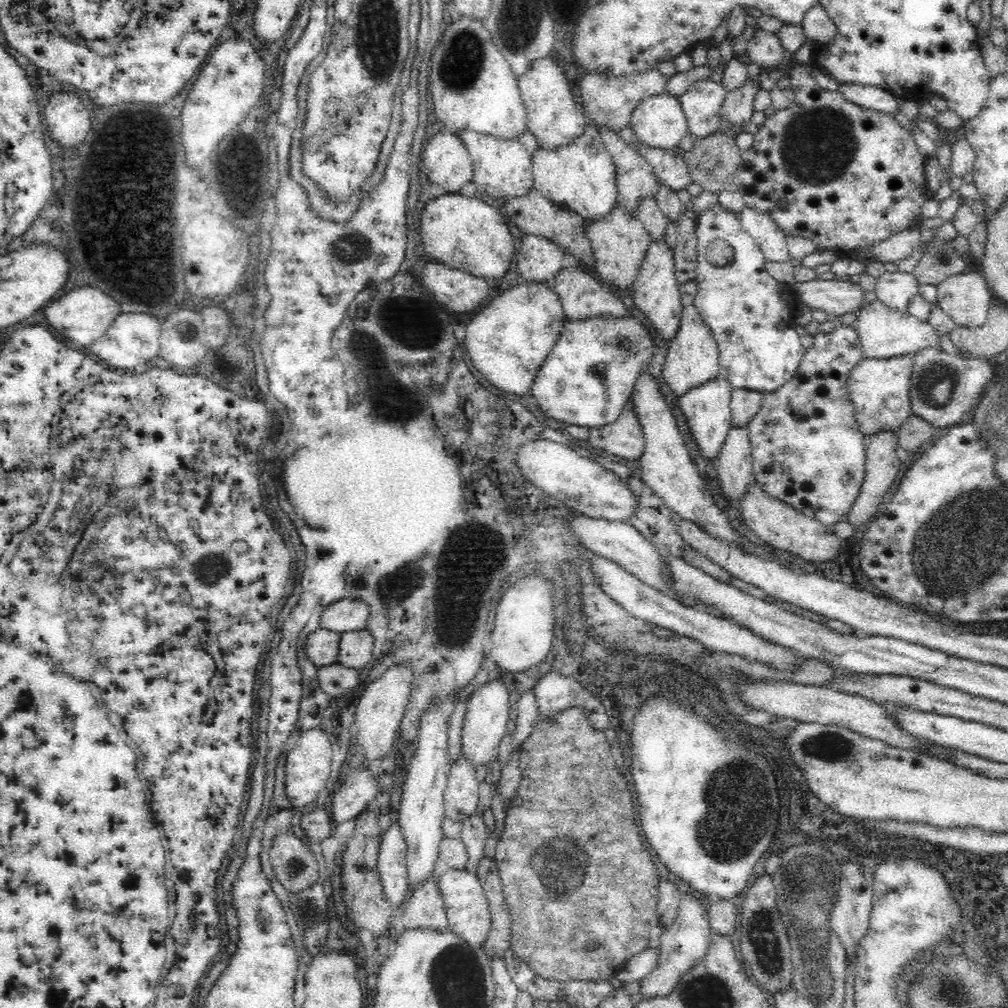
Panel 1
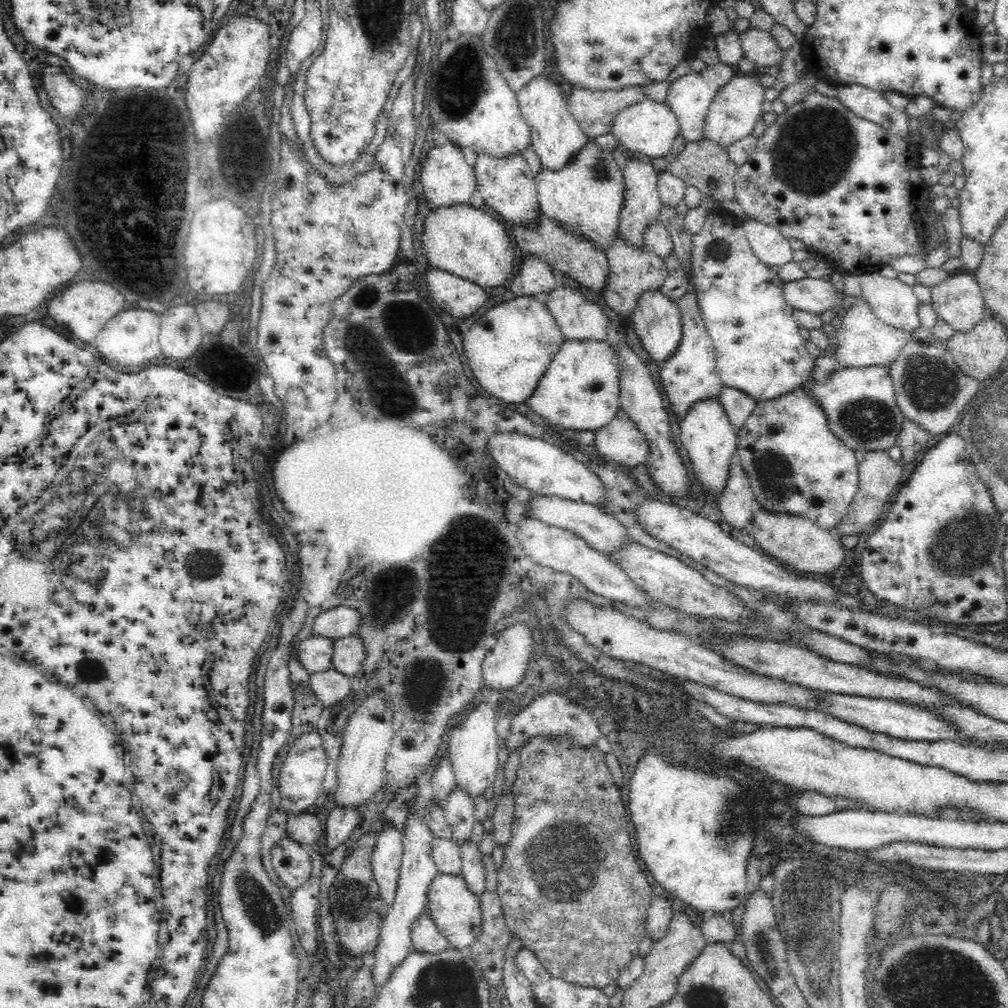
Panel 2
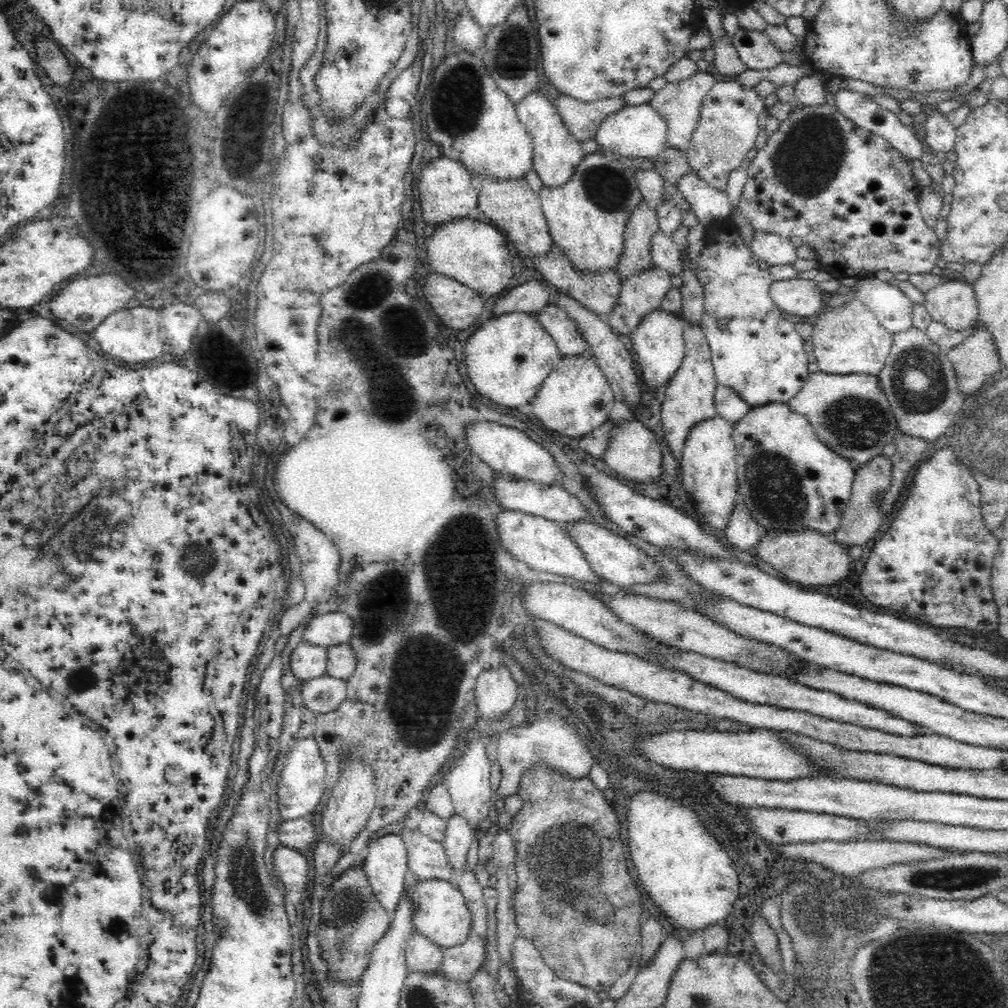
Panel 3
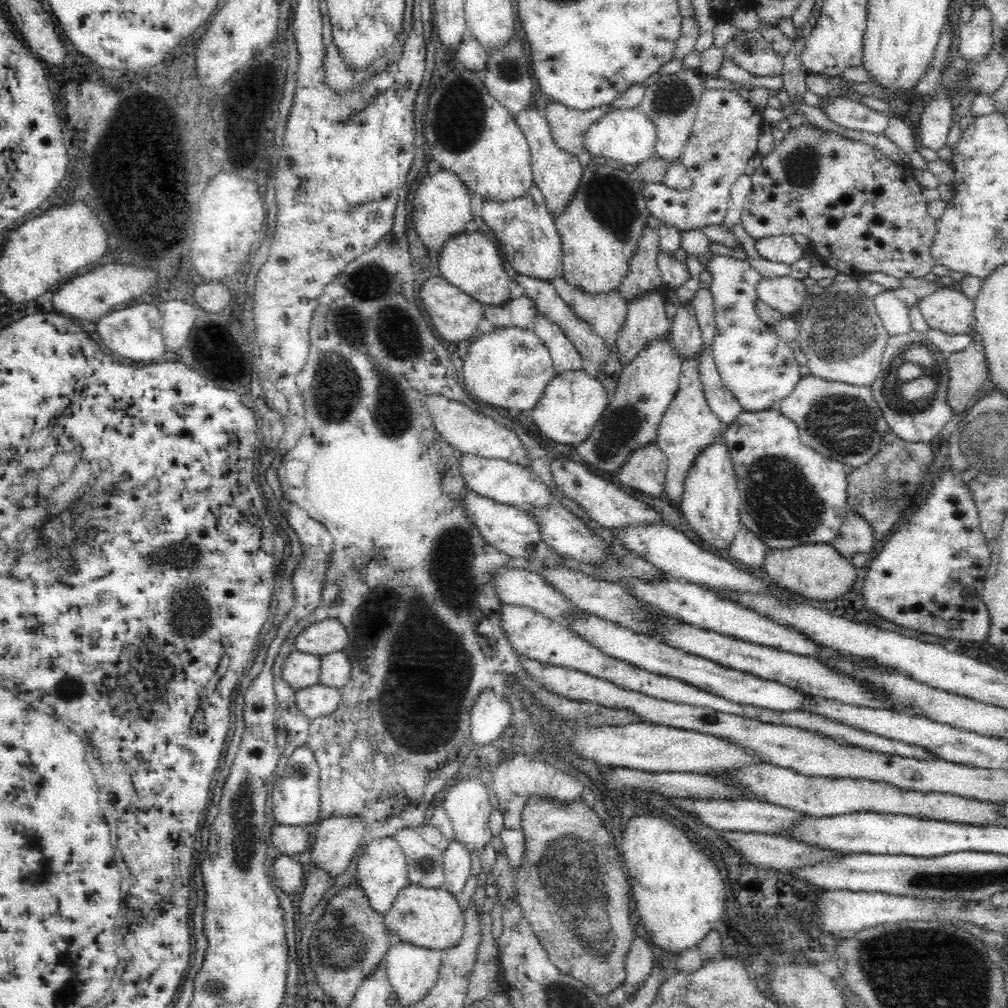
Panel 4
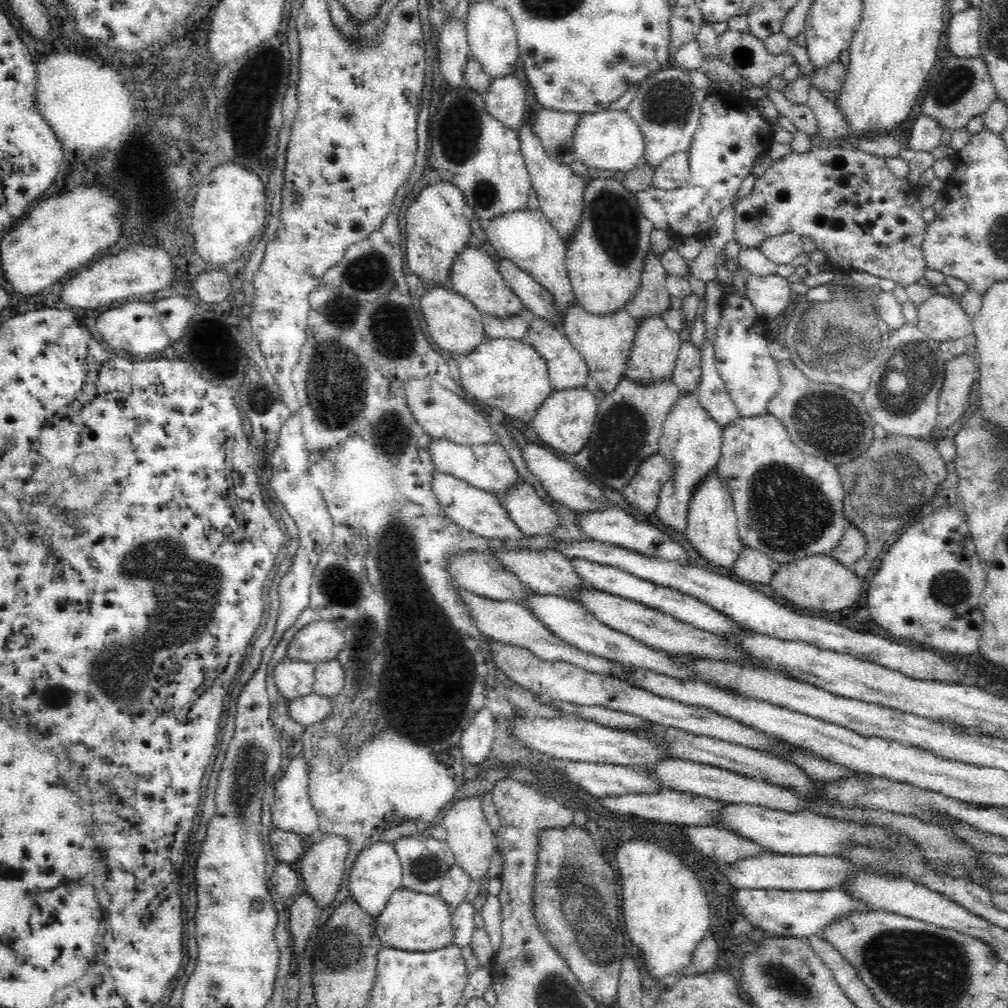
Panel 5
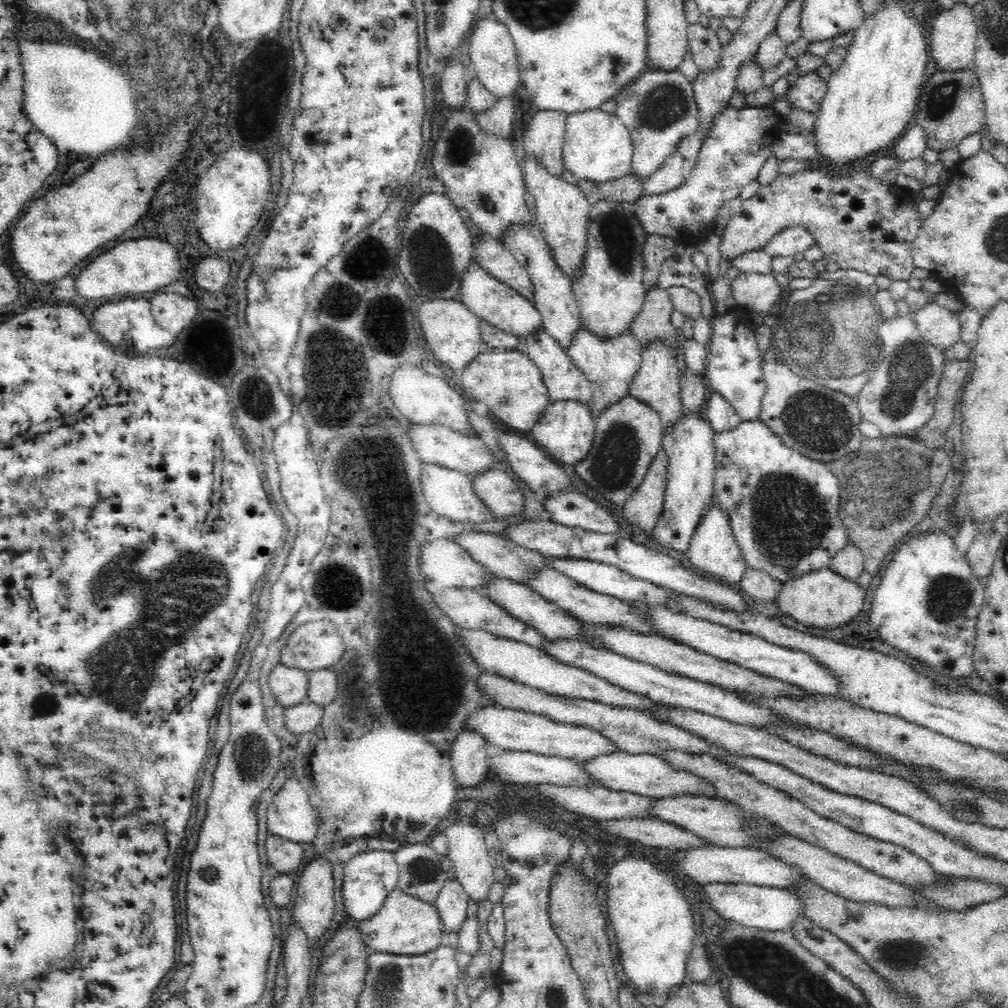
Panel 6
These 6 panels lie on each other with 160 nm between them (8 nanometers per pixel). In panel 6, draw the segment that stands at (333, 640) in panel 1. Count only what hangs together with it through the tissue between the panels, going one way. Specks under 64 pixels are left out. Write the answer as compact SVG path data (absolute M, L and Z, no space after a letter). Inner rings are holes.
M281 664L268 669L269 689L276 702L284 708L306 701L308 679L306 672Z

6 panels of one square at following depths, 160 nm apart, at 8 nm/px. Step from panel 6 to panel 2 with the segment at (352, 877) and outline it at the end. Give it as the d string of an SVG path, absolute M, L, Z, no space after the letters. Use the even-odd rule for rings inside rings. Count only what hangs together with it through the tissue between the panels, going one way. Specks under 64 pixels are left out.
M395 827L383 829L372 847L371 868L375 882L379 887L379 894L382 901L392 906L395 902L396 892L399 884L399 875L404 857L404 832Z

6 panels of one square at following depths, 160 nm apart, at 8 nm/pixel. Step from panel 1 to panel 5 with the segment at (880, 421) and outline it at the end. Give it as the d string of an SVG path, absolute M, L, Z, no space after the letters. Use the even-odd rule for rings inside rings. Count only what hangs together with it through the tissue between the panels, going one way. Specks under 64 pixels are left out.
M779 360L775 365L780 388L768 400L767 410L784 426L799 450L816 458L826 458L832 464L842 464L868 450L874 440L875 422L868 418L860 395L835 385L813 382L790 360Z

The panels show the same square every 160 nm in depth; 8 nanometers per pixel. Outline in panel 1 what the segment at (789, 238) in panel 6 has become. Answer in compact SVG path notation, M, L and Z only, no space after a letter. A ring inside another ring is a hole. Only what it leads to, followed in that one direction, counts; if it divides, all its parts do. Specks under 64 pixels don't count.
M748 205L737 215L742 228L757 242L767 261L789 260L791 256L787 249L788 235L768 215L757 212Z

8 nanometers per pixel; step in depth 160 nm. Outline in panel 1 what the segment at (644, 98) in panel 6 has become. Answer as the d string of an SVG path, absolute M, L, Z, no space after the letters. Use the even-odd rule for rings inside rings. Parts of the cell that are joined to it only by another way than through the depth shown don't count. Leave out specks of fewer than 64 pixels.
M711 77L692 83L692 86L679 96L681 110L687 118L692 137L704 138L709 134L721 132L719 110L727 92L718 77Z

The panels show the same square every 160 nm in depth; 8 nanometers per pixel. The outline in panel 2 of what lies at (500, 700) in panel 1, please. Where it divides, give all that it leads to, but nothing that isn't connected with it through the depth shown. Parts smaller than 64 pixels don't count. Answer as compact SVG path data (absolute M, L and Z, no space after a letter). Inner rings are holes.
M480 703L470 712L466 714L460 724L458 724L449 736L450 742L447 745L447 754L450 757L450 766L452 767L452 774L454 777L455 788L463 792L465 796L471 798L471 800L476 800L478 796L484 796L486 788L494 784L496 780L496 770L498 770L498 751L499 737L495 733L495 722L497 720L494 707L490 703Z

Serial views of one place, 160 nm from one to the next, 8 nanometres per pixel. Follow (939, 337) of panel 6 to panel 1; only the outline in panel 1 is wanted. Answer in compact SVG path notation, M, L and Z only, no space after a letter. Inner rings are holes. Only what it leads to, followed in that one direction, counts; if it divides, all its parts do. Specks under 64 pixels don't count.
M970 271L948 276L937 284L937 304L960 326L972 328L986 322L992 297L984 273Z

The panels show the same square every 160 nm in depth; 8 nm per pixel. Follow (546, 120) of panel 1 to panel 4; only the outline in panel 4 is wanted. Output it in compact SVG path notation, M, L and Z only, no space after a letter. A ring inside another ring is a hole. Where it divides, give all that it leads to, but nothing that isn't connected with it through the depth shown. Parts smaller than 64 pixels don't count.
M529 107L518 116L515 121L524 133L525 140L529 144L531 152L531 169L533 170L533 182L540 188L544 195L545 203L543 207L554 217L558 218L568 204L574 200L576 190L582 181L582 174L584 169L576 156L562 152L554 144L552 135L549 133L547 122L543 112L538 110L537 107Z

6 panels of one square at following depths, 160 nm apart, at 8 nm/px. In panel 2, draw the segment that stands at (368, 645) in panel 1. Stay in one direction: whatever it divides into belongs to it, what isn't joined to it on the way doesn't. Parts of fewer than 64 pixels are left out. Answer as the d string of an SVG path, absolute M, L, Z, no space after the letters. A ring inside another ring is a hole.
M352 636L334 640L331 668L352 678L363 665L365 659L364 645L359 637Z

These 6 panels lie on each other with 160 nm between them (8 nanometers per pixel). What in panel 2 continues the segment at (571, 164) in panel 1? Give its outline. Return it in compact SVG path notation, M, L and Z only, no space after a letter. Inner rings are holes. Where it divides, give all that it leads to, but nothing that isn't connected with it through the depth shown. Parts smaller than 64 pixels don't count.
M590 139L566 168L558 170L558 172L542 168L535 176L535 185L543 216L550 222L556 222L555 225L563 228L565 232L569 232L573 236L579 236L581 240L585 240L587 244L591 244L596 250L602 250L604 253L606 250L610 250L616 236L619 236L619 221L627 185L624 173L616 157L611 156L609 151L602 151Z

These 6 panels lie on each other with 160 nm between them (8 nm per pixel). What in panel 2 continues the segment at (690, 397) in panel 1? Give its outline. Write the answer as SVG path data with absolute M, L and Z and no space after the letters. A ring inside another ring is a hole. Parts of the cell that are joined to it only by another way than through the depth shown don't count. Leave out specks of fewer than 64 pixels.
M720 400L696 403L693 410L684 418L680 424L679 433L681 449L684 448L688 460L692 462L692 474L702 484L706 494L712 494L712 498L718 504L718 498L724 494L728 478L730 478L731 461L736 453L737 429L729 422L728 416L724 413Z

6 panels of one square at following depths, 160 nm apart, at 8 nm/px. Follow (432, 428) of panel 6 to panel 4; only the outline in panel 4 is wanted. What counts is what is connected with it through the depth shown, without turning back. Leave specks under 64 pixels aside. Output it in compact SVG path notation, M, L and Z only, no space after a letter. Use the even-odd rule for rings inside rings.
M464 454L458 458L459 475L466 487L496 502L514 505L527 510L530 505L547 505L552 503L550 487L535 475L528 467L502 458L485 458L478 454Z

